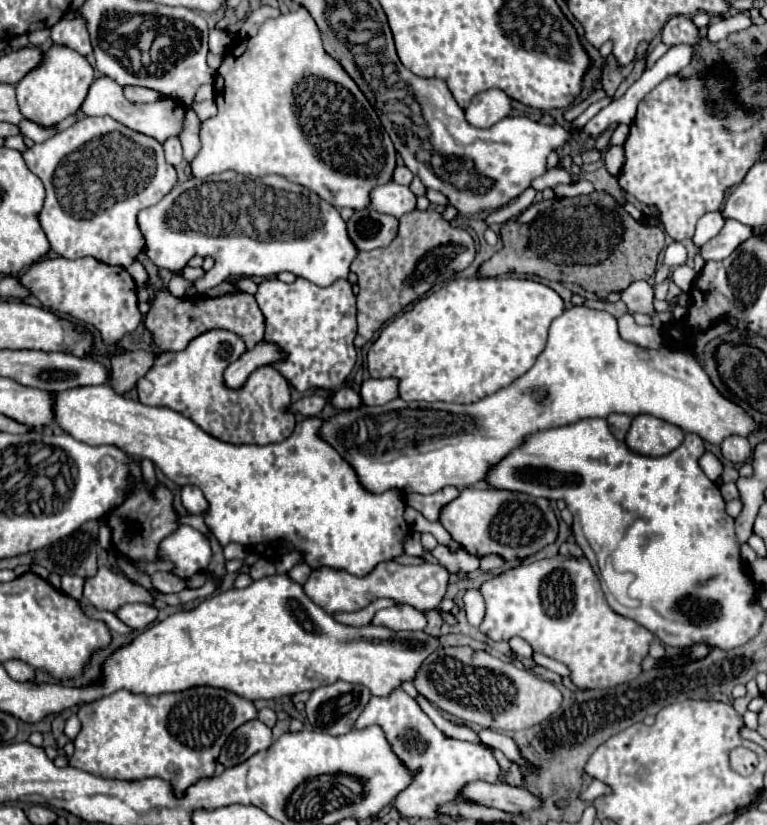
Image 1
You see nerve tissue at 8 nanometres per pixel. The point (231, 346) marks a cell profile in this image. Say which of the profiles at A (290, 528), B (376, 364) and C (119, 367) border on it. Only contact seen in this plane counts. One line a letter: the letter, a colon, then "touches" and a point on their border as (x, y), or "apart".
A: touches (211, 434)
B: apart
C: touches (146, 372)

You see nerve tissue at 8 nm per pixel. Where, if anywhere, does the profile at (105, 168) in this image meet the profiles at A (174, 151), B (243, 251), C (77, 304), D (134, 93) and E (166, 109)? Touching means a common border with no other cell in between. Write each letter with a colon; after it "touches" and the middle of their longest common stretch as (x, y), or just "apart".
A: touches (165, 159)
B: touches (146, 208)
C: touches (96, 259)
D: apart
E: touches (127, 126)

